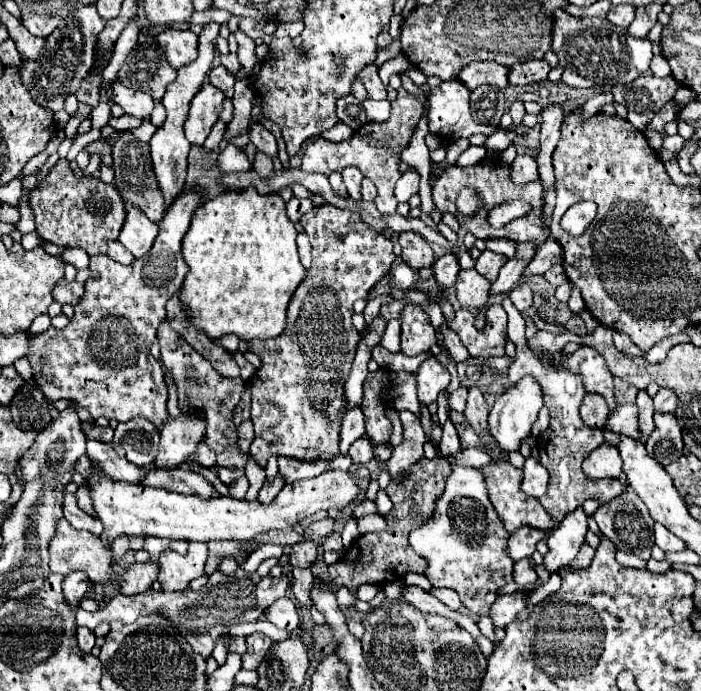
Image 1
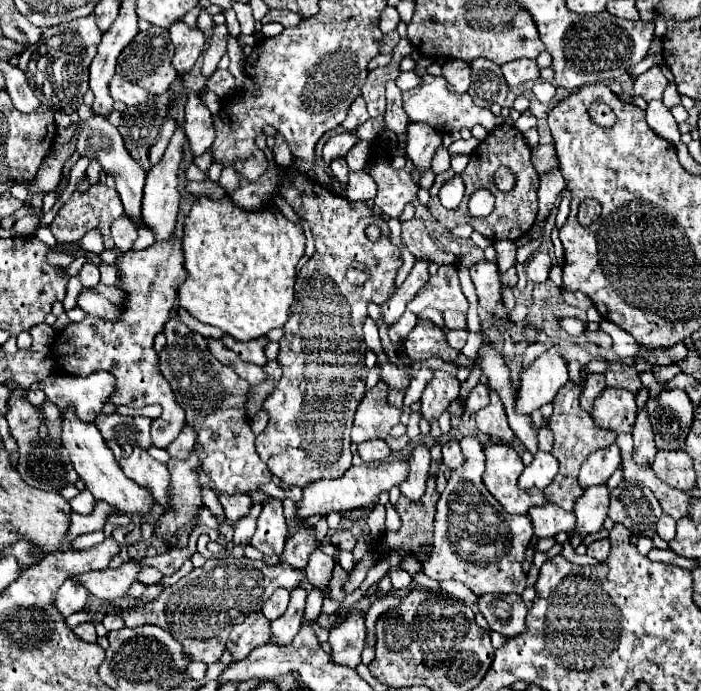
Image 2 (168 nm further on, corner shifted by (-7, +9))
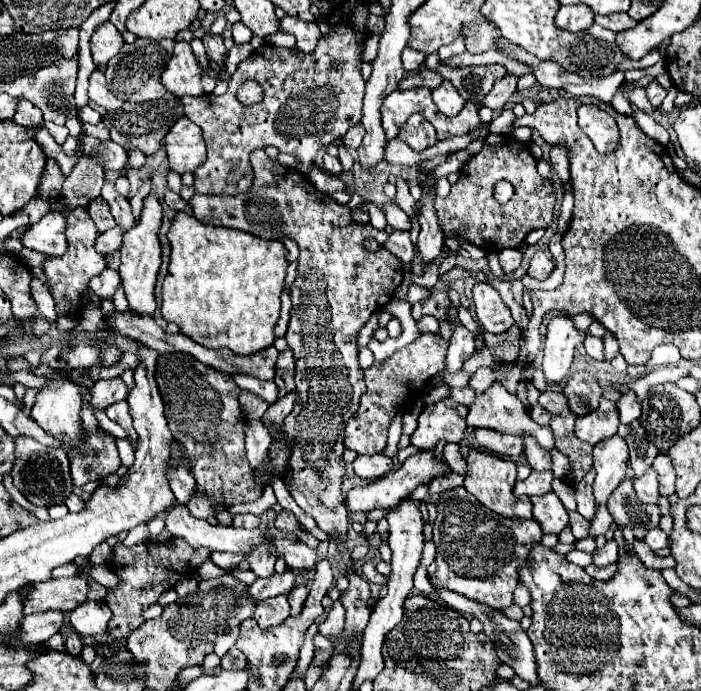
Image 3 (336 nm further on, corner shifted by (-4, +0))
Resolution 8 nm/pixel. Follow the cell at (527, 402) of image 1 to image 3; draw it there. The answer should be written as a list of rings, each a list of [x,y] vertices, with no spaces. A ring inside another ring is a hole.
[[[556,315],[548,323],[544,341],[544,373],[550,385],[558,383],[568,375],[574,351],[583,345],[586,333],[576,329],[570,315]]]

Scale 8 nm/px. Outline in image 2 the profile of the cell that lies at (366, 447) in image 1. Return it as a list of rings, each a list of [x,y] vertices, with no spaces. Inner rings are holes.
[[[373,438],[373,440],[367,440],[365,444],[359,444],[357,452],[365,462],[375,462],[375,460],[385,460],[391,454],[391,448],[387,446],[385,440]]]

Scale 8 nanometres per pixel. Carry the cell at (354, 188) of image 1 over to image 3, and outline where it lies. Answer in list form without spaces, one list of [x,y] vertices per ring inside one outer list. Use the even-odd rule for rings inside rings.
[[[342,137],[338,139],[336,147],[338,147],[338,159],[340,159],[340,163],[342,163],[344,171],[350,171],[350,169],[352,169],[352,163],[354,163],[354,159],[352,159],[352,153],[350,153],[350,151],[344,147],[344,143],[342,143]]]

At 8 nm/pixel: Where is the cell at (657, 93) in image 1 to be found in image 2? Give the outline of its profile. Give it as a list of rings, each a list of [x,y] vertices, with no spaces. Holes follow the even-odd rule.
[[[659,66],[643,72],[633,82],[633,94],[641,96],[645,102],[661,100],[665,88],[667,88],[667,80],[665,80],[665,76],[663,76],[663,72],[661,72]]]

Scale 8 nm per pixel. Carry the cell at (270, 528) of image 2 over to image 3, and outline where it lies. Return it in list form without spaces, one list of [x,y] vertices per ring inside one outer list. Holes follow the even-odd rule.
[[[266,545],[256,547],[248,557],[248,563],[252,567],[252,571],[256,573],[256,577],[272,577],[274,575],[274,555],[270,553],[270,549]]]

